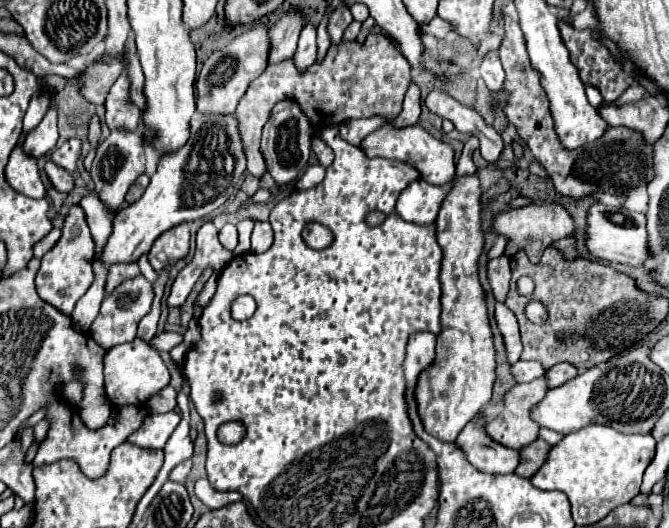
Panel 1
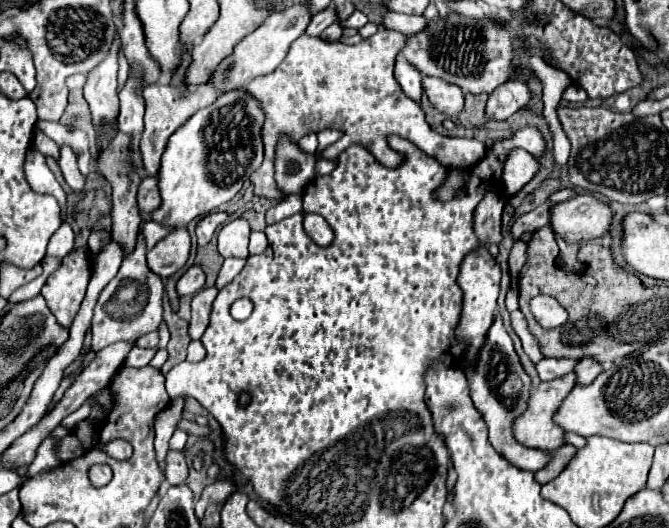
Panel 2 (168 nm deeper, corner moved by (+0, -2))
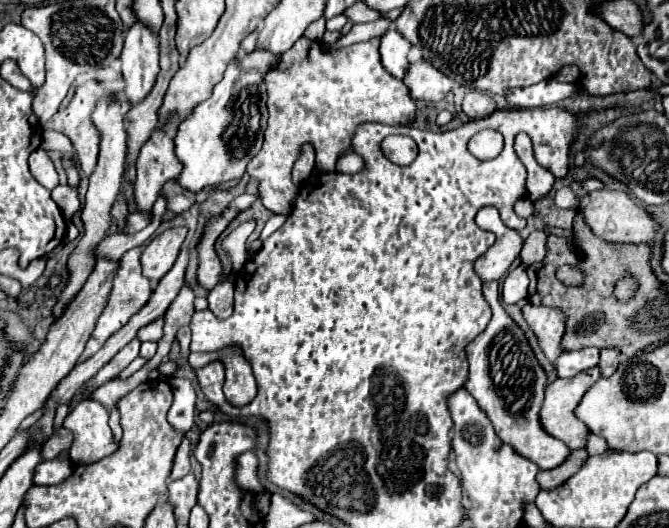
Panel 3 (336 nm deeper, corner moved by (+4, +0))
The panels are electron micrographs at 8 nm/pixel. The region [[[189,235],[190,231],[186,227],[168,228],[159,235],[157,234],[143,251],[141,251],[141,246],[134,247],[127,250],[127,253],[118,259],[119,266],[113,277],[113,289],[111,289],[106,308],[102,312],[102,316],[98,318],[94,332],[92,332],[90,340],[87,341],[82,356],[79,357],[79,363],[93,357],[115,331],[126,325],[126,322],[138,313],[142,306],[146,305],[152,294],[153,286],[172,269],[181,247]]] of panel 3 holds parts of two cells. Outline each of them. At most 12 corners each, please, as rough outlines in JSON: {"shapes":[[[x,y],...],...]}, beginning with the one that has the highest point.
{"shapes":[[[168,228],[141,252],[141,269],[157,284],[172,269],[189,235]],[[141,246],[118,259],[106,308],[79,363],[93,357],[149,301]]]}

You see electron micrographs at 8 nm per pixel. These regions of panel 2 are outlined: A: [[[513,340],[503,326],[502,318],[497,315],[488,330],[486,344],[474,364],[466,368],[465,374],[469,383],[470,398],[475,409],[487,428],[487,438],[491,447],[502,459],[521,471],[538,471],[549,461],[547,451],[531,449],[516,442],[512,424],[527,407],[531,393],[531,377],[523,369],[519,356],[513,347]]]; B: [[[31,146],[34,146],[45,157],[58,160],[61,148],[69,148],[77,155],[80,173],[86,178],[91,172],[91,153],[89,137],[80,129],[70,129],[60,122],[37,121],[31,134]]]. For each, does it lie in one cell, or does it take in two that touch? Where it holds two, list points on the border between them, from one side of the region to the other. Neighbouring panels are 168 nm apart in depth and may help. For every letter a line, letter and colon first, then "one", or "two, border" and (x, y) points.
A: one
B: two, border (36, 126), (48, 137), (60, 148)

